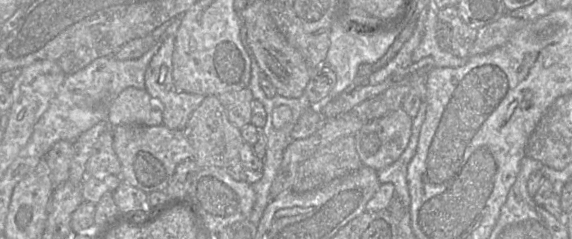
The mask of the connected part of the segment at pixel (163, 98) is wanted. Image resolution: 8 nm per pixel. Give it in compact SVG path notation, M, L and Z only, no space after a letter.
M175 36L167 37L152 57L145 71L145 90L162 110L162 124L172 130L183 130L205 96L178 91L175 87L172 63L174 39Z

